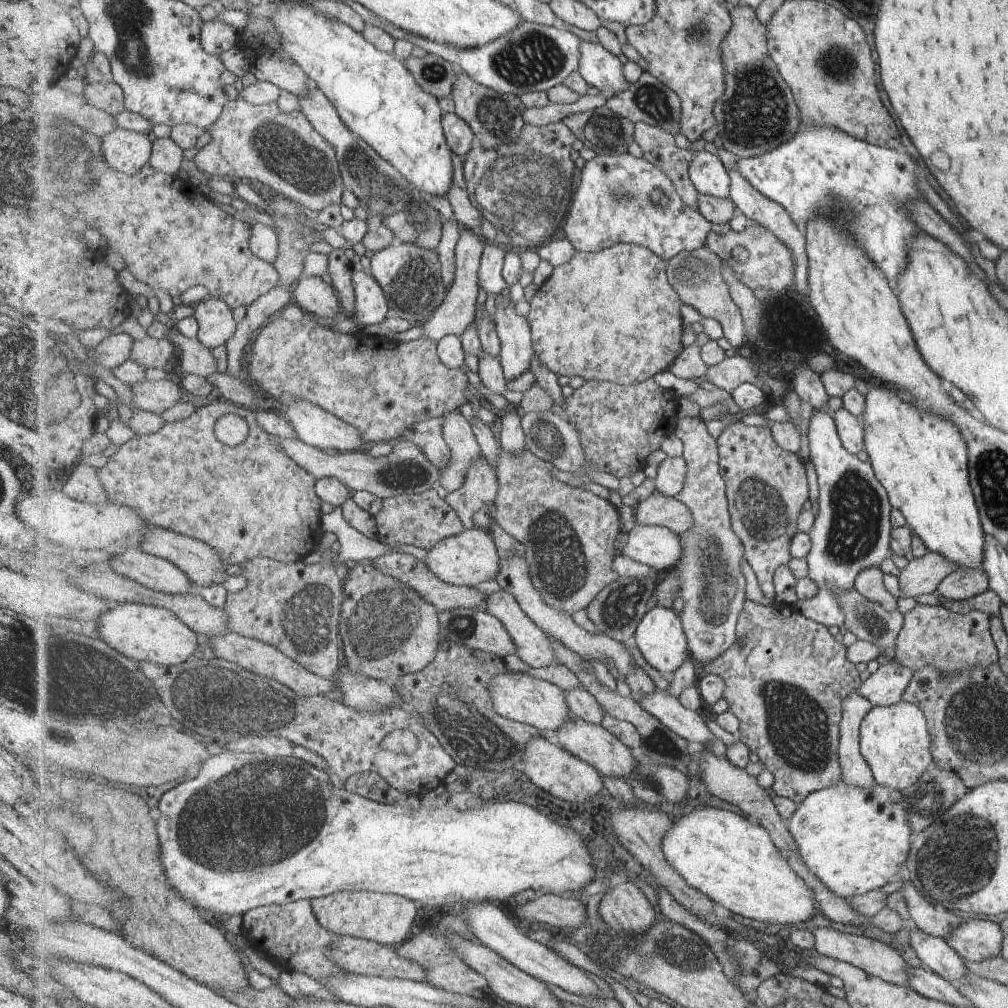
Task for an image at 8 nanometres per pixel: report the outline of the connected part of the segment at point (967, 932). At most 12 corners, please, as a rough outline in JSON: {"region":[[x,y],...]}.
{"region":[[967,918],[944,941],[963,961],[1001,954],[999,924]]}

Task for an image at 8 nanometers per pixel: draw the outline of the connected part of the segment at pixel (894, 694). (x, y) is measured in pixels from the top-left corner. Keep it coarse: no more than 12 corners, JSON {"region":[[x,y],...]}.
{"region":[[887,661],[860,692],[874,706],[900,700],[914,672]]}

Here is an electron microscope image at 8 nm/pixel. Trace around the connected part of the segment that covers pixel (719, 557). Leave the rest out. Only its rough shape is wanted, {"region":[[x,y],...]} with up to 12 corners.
{"region":[[678,419],[684,609],[695,662],[731,648],[747,580],[718,439]]}

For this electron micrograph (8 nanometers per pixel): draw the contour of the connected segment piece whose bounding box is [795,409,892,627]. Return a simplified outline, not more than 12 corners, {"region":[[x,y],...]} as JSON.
{"region":[[813,409],[819,486],[807,555],[813,598],[795,607],[843,626],[851,592],[889,552],[888,493]]}

